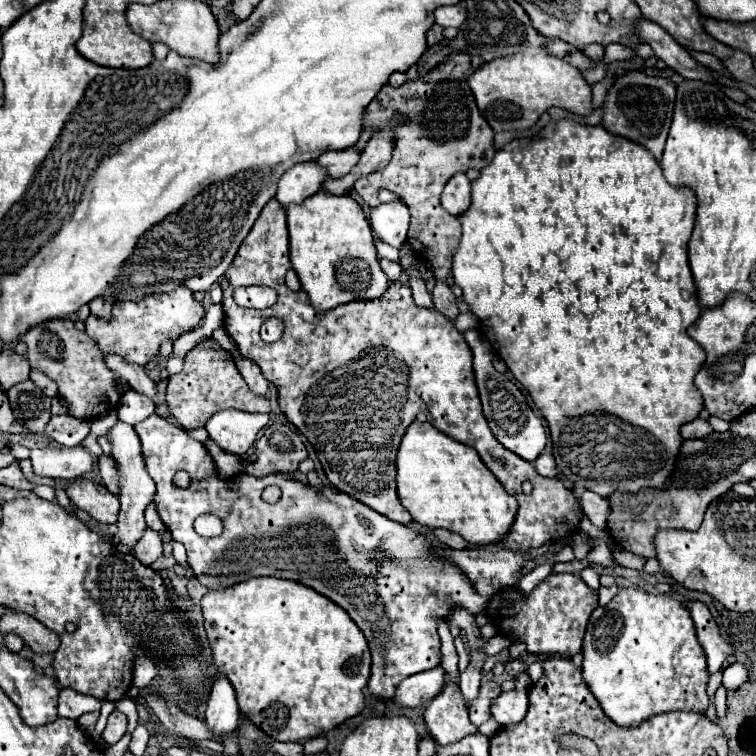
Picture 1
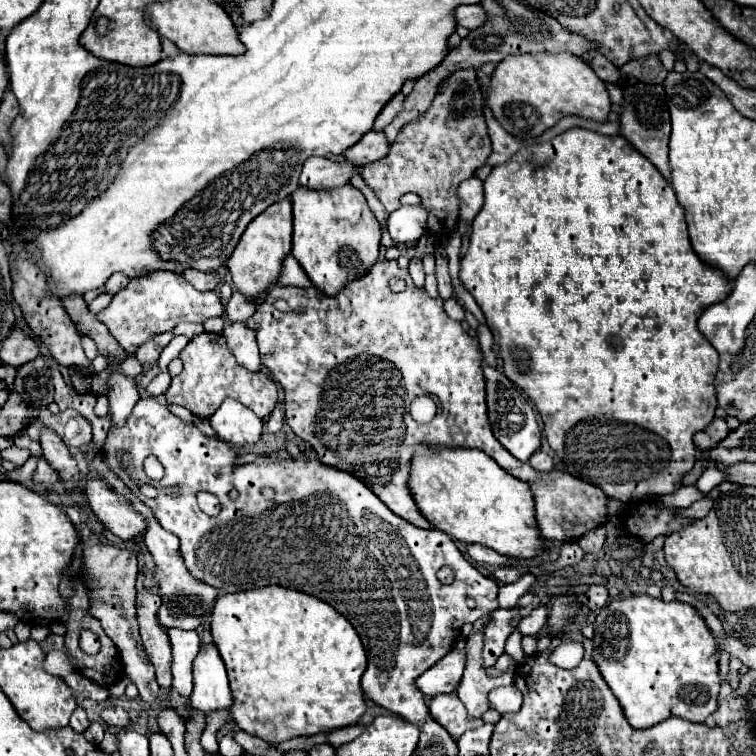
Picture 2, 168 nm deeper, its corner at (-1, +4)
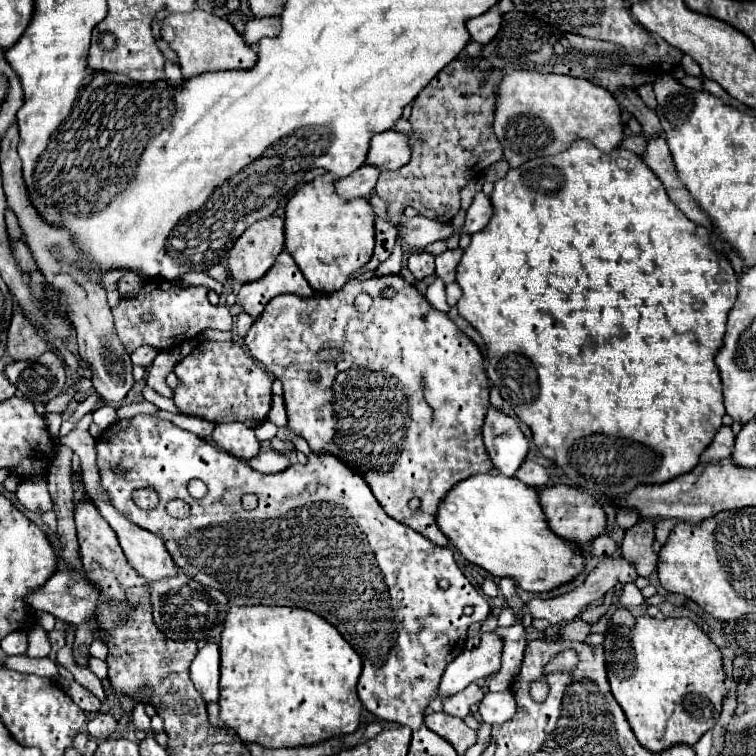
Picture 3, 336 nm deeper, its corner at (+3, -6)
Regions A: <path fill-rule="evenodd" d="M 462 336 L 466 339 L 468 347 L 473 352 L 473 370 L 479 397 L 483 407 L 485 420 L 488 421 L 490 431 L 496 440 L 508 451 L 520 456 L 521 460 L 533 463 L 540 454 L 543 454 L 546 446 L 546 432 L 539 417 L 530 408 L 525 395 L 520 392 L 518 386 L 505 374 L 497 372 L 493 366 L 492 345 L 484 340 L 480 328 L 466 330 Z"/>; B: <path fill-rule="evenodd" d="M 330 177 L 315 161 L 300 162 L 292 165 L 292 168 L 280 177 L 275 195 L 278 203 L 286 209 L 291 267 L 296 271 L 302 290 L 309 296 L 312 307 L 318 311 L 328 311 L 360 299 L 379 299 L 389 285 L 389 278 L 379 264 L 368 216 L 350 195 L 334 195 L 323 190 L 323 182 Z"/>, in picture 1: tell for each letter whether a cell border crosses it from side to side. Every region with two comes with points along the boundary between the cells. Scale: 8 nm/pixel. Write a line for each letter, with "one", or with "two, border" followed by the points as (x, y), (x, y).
A: one
B: two, border (322, 189), (309, 195), (299, 203), (288, 204), (285, 207)

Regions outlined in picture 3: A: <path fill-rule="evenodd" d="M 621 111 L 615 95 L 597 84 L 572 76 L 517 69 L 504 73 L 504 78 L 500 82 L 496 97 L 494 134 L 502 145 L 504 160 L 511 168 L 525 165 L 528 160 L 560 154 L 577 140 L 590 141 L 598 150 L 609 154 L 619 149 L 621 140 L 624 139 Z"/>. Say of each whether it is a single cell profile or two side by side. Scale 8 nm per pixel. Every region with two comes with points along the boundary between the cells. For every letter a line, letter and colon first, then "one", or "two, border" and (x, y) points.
A: one

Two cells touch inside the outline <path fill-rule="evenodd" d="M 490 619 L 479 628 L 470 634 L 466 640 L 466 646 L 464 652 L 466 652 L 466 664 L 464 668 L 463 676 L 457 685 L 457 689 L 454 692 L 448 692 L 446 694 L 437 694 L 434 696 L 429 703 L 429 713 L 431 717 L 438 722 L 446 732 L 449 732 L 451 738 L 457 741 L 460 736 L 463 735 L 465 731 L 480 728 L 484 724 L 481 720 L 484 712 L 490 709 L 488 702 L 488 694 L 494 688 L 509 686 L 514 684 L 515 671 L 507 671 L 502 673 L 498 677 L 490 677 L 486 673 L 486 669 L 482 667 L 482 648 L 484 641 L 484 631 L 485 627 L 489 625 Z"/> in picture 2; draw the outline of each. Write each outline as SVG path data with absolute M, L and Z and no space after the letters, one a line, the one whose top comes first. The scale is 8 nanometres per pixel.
M490 619L470 634L466 640L464 652L466 652L466 664L463 676L457 685L457 695L473 718L481 719L484 712L490 709L488 694L494 688L514 684L515 671L507 671L498 677L490 677L486 669L482 667L482 648L485 627Z
M456 691L434 696L428 710L431 717L445 728L455 741L465 731L480 728L484 724L483 720L470 716Z

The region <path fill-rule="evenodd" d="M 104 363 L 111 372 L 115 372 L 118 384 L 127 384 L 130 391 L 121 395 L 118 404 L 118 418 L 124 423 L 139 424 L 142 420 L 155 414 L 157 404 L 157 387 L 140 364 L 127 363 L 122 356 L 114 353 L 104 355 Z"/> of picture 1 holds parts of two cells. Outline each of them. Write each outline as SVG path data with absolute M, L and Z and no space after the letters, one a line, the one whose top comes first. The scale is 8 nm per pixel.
M114 353L104 355L104 363L111 372L115 372L118 384L127 384L131 390L136 390L140 394L144 394L152 398L157 404L157 387L140 364L127 363L122 356Z
M130 390L127 394L121 395L117 407L118 418L134 427L134 424L139 424L151 414L155 414L155 407L156 403L153 402L152 398L140 394L136 390Z

